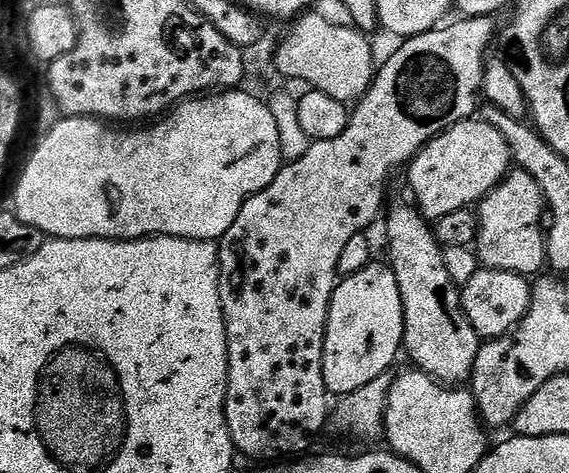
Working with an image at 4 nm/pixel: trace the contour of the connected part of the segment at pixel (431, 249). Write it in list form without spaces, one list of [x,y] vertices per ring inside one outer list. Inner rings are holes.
[[[414,206],[411,207],[395,207],[391,212],[388,210],[387,215],[387,255],[389,266],[393,274],[397,277],[397,289],[401,293],[401,305],[403,306],[403,346],[402,350],[405,355],[412,359],[414,366],[418,370],[423,371],[426,375],[431,375],[434,379],[438,379],[444,385],[459,385],[462,381],[470,380],[471,371],[475,368],[475,358],[481,346],[481,340],[478,333],[473,329],[473,325],[469,321],[469,317],[463,312],[463,297],[460,288],[449,277],[449,269],[445,269],[445,261],[443,260],[444,248],[440,247],[439,242],[435,239],[435,233],[432,224],[424,219],[422,214]]]

